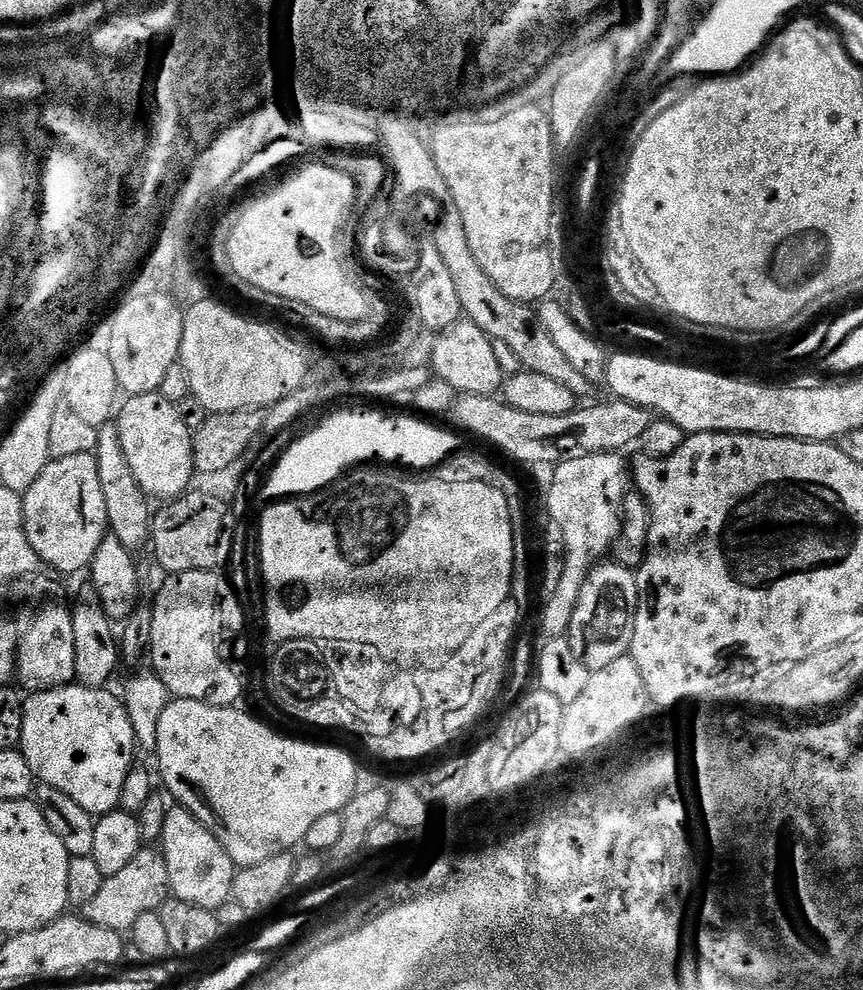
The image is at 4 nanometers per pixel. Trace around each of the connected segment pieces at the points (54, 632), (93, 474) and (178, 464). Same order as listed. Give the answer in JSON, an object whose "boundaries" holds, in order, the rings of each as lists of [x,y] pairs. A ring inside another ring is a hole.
{"boundaries":[[[[47,604],[43,605],[45,608],[41,612],[39,609],[33,615],[28,627],[24,629],[16,654],[15,675],[18,680],[20,676],[19,687],[28,694],[61,688],[76,680],[72,608],[64,604]]],[[[95,455],[56,456],[23,493],[23,502],[26,536],[44,564],[57,573],[84,572],[109,531]]],[[[144,390],[139,394],[129,395],[128,401],[124,404],[124,409],[120,412],[118,427],[120,430],[121,448],[125,452],[126,461],[130,464],[134,478],[141,484],[141,488],[149,497],[168,496],[164,498],[175,498],[184,495],[189,491],[188,484],[194,477],[192,467],[192,434],[193,429],[188,428],[184,421],[184,416],[167,400],[161,393],[156,390]]]]}

